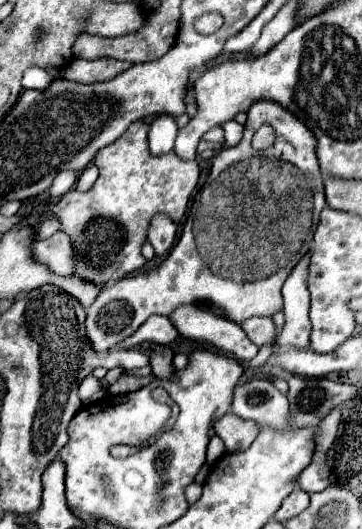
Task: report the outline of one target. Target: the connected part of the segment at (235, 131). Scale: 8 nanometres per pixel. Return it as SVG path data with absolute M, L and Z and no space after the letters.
M234 119L228 121L228 123L224 123L222 129L224 129L224 135L226 135L226 145L228 145L228 147L236 145L236 143L242 139L242 129L244 129L244 125L236 123Z

